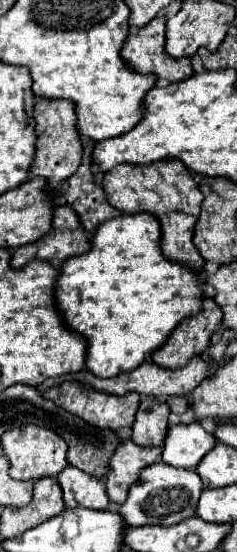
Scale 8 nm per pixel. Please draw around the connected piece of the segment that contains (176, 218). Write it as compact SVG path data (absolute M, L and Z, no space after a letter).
M159 160L151 164L121 164L103 174L103 190L111 206L121 212L137 214L151 212L161 222L161 248L165 258L183 262L197 270L203 270L205 260L193 244L193 230L199 218L203 194L195 182L195 176L185 168L181 160Z

